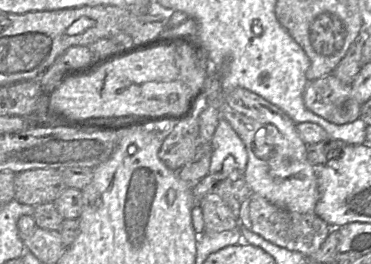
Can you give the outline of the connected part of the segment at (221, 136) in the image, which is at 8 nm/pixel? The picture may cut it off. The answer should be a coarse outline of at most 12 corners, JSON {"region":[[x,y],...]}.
{"region":[[220,113],[211,139],[210,174],[220,172],[233,157],[244,173],[247,150]]}

